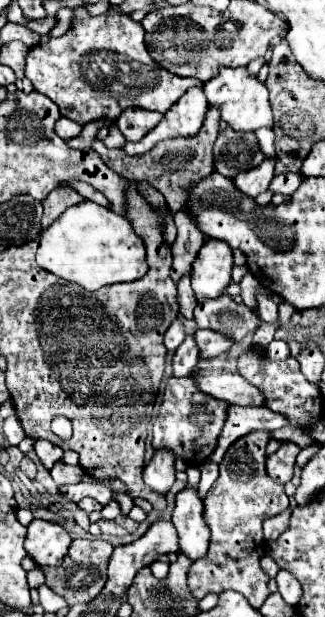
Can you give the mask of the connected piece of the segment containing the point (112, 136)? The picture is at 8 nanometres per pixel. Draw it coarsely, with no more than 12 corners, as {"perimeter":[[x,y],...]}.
{"perimeter":[[115,124],[109,126],[109,136],[103,140],[107,148],[121,148],[127,140]]}

